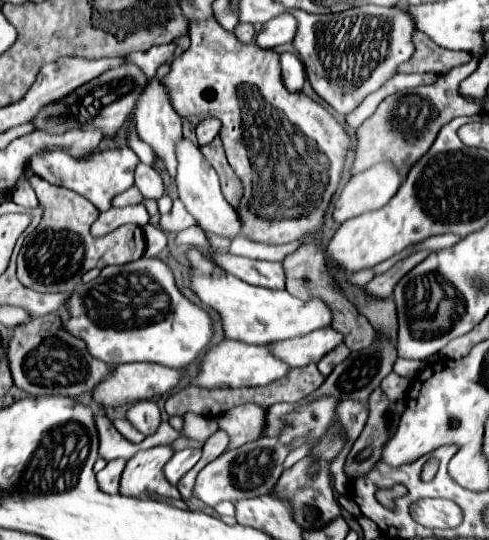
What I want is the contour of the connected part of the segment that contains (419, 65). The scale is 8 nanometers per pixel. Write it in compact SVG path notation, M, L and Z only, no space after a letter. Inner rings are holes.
M415 31L413 33L413 45L415 53L409 61L401 63L397 67L397 73L435 73L435 75L445 75L453 67L469 63L472 54L467 51L451 51L451 49L441 49L437 43L433 43L425 33Z

